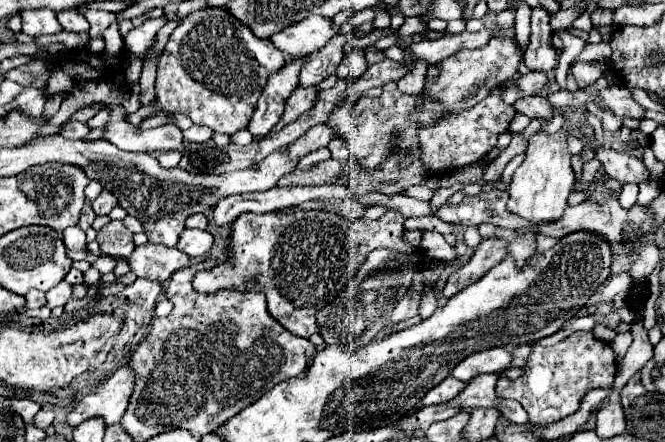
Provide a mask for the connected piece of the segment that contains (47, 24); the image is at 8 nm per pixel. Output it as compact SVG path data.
M28 9L28 11L22 11L20 17L22 17L22 31L28 35L46 35L46 33L60 33L62 31L54 11Z

